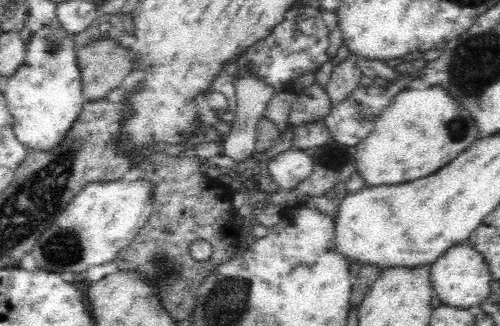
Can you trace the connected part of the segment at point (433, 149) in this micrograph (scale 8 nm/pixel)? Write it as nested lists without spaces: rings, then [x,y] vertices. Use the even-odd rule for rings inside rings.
[[[438,84],[415,86],[401,91],[390,105],[375,119],[374,129],[356,145],[356,169],[368,185],[394,185],[427,176],[446,165],[462,149],[472,145],[478,137],[478,124],[470,113],[462,113],[462,105]]]

